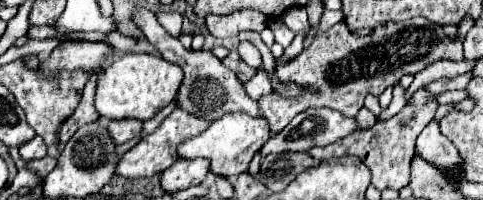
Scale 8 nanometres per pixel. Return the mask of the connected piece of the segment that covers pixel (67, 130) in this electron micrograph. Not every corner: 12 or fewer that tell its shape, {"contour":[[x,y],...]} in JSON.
{"contour":[[96,74],[86,82],[82,100],[60,134],[62,146],[80,126],[98,120],[94,108]]}

